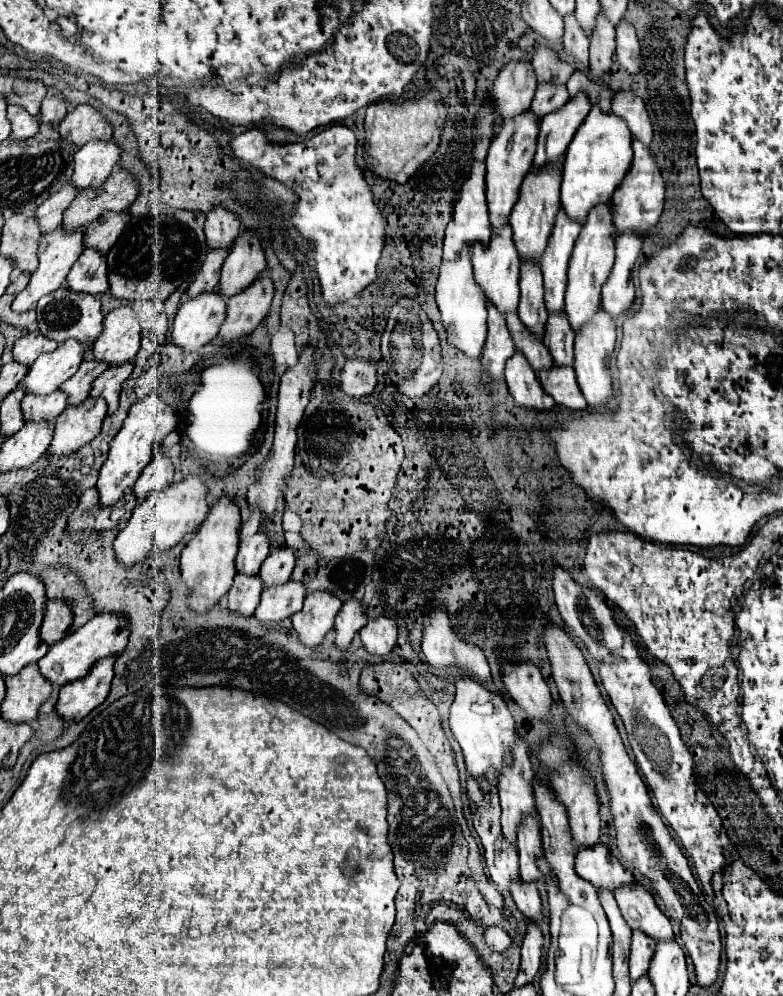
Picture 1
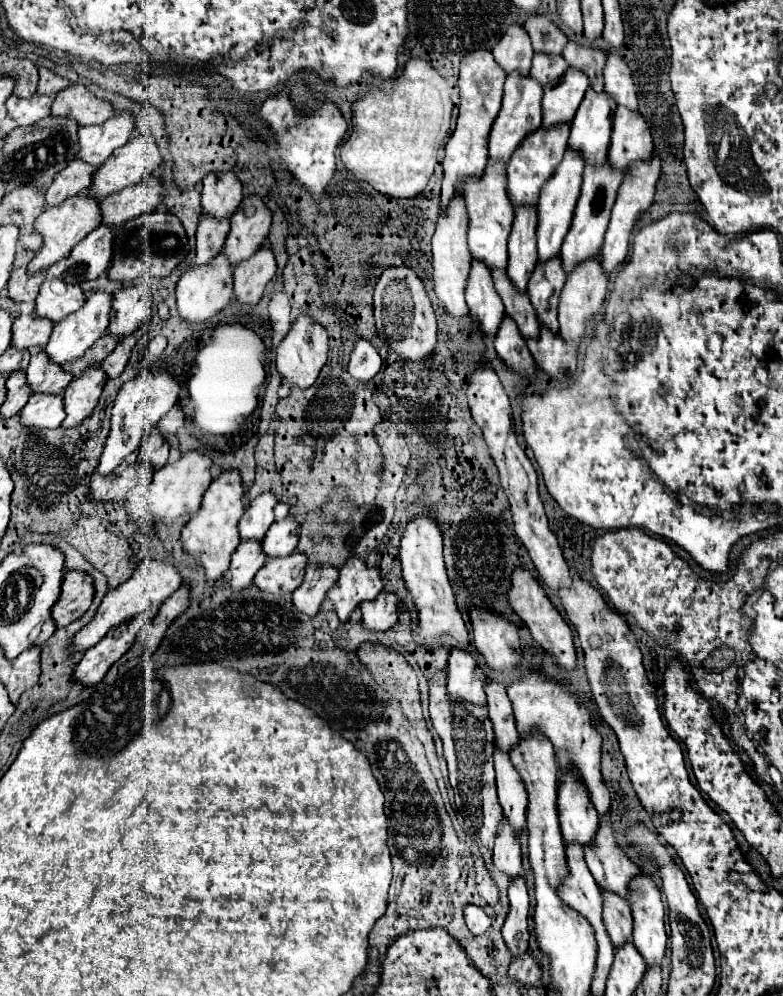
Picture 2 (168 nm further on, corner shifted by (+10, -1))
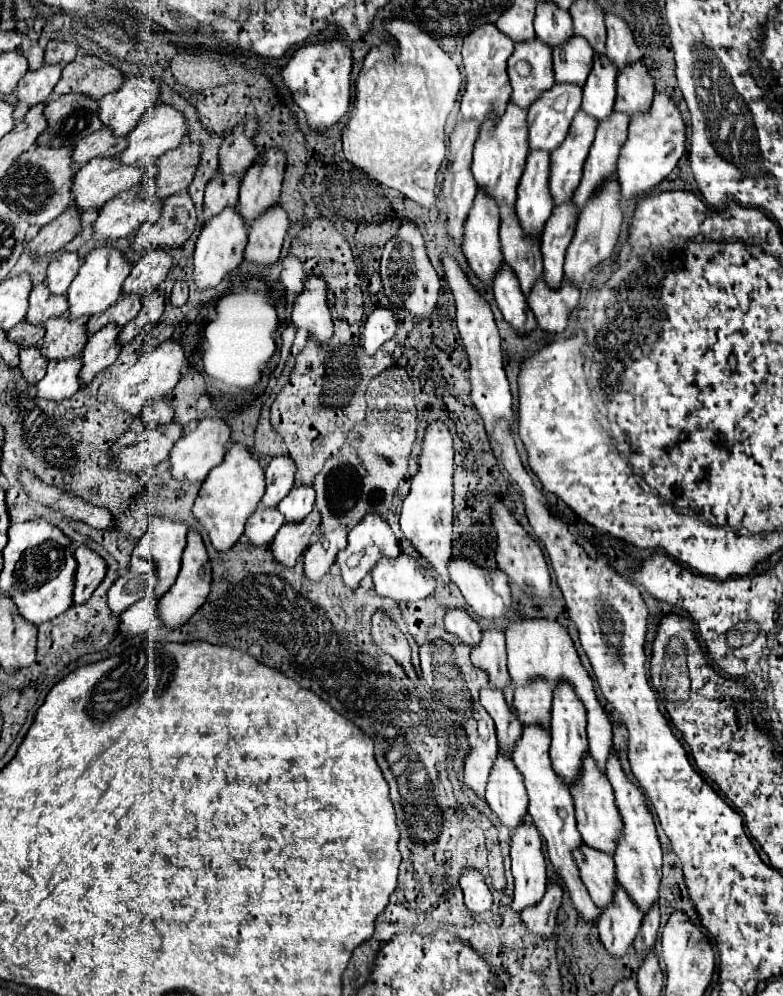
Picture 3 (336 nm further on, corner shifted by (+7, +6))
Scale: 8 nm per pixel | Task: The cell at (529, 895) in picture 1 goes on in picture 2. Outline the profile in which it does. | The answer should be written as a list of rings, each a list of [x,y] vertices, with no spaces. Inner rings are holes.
[[[504,819],[500,825],[500,833],[496,837],[494,853],[492,853],[494,867],[508,875],[510,881],[520,877],[522,873],[522,853],[520,853],[520,841],[514,837],[514,829]]]

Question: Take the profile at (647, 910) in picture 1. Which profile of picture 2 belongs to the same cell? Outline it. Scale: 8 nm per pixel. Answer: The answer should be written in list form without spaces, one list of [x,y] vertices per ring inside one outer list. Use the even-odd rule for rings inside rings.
[[[602,819],[596,841],[588,849],[584,849],[584,855],[598,887],[616,893],[628,901],[628,883],[636,875],[640,875],[640,869],[620,849],[614,839],[614,831],[606,819]]]

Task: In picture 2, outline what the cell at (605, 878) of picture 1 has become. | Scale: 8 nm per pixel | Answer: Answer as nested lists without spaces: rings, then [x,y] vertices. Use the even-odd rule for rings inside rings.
[[[572,771],[560,773],[558,789],[558,815],[564,835],[564,843],[580,843],[582,847],[590,845],[596,839],[600,819],[592,807],[588,795],[584,793],[580,777]]]

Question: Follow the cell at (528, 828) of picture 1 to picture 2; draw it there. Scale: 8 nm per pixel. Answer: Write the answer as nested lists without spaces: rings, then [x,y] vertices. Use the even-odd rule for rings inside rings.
[[[494,751],[494,765],[496,765],[496,783],[498,783],[498,799],[504,811],[506,821],[512,825],[516,837],[526,827],[524,813],[528,805],[528,797],[524,797],[524,785],[520,781],[518,771],[514,769],[510,757],[506,753]]]

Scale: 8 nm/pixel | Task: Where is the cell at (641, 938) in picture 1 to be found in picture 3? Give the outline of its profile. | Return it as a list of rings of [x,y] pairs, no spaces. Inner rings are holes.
[[[583,844],[575,850],[575,864],[579,866],[579,874],[591,900],[601,908],[607,906],[615,892],[615,862],[609,854],[599,854],[599,850],[591,850]]]

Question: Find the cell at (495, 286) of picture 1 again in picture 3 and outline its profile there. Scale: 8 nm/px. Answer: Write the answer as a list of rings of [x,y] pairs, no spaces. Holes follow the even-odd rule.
[[[509,102],[503,118],[495,122],[495,130],[479,130],[473,152],[473,176],[477,184],[497,200],[497,204],[505,202],[507,206],[515,206],[517,184],[525,170],[527,154],[527,110],[519,110],[519,106],[513,106],[513,102]]]

